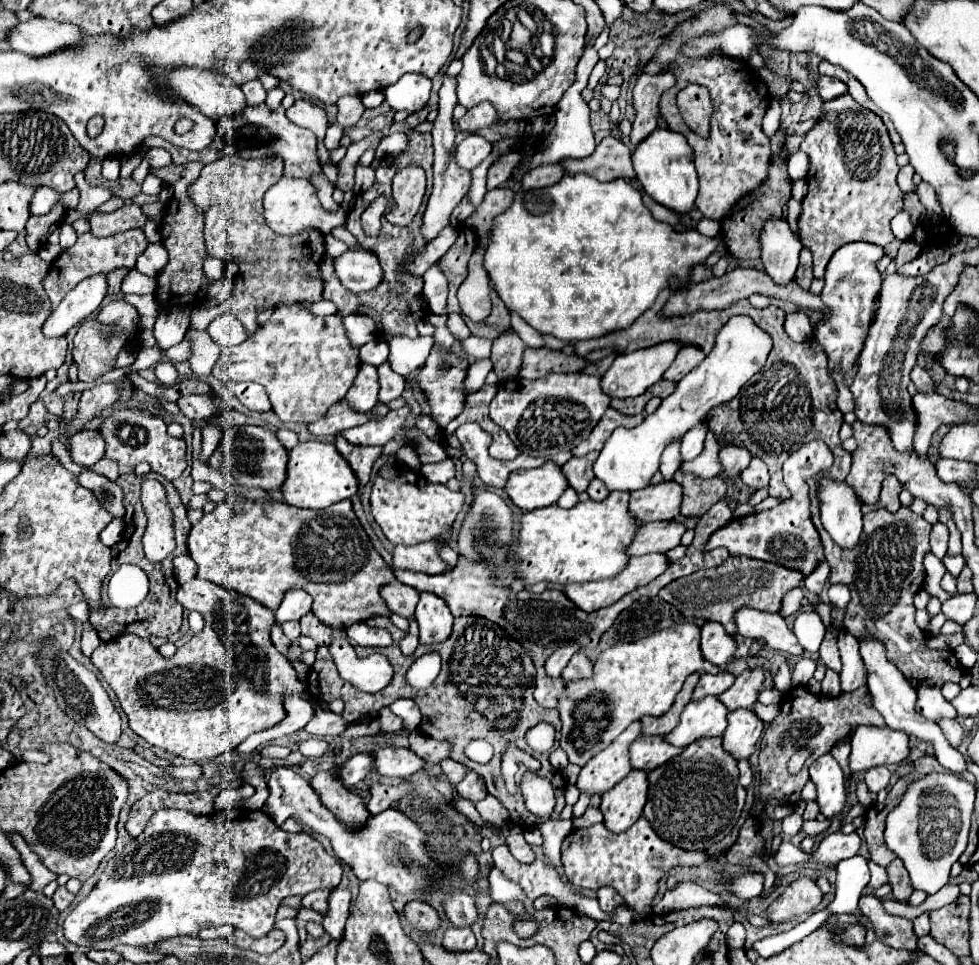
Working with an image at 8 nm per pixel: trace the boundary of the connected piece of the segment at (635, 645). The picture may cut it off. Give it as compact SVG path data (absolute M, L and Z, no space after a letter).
M673 623L671 627L639 641L617 643L605 649L595 661L595 673L591 679L567 683L557 709L563 723L561 749L567 753L569 761L583 767L633 721L643 715L659 717L667 713L687 675L695 671L717 673L719 667L713 667L707 659L703 659L699 639L701 629L695 623Z

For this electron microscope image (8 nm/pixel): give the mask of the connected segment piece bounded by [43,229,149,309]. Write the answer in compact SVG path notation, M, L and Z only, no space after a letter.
M131 229L131 231L125 231L125 233L119 233L119 235L111 235L111 237L93 237L91 233L83 233L79 235L77 243L63 251L53 263L51 263L51 269L43 281L43 287L51 299L51 307L55 309L61 299L79 283L83 281L85 277L89 275L95 275L95 273L109 273L117 267L129 267L133 269L135 267L135 261L139 257L139 253L147 247L147 235L143 229Z

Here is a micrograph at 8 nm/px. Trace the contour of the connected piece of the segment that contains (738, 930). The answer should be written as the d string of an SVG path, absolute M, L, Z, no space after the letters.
M734 922L726 934L726 943L728 948L737 949L743 948L746 940L746 931L743 925L739 922Z

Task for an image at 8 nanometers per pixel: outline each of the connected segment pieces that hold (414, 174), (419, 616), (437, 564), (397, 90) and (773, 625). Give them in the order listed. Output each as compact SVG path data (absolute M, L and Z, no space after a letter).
M415 165L401 169L393 177L393 199L397 207L387 211L385 219L397 225L411 223L423 203L423 195L425 195L425 171Z
M421 593L415 609L415 619L419 623L419 641L423 645L445 641L451 635L453 617L447 603L433 593Z
M443 539L437 541L427 541L427 543L419 543L419 545L411 545L411 547L403 547L397 545L393 549L393 567L395 569L411 569L411 571L419 571L419 573L447 573L453 567L449 567L437 553L437 545Z
M405 73L397 83L389 85L383 95L385 101L391 105L395 111L407 111L409 115L419 113L431 93L431 79L417 75L417 73Z
M737 609L735 611L737 631L743 637L763 639L771 649L789 655L801 655L803 647L797 643L793 631L789 631L785 619L779 613L759 613L757 609Z

